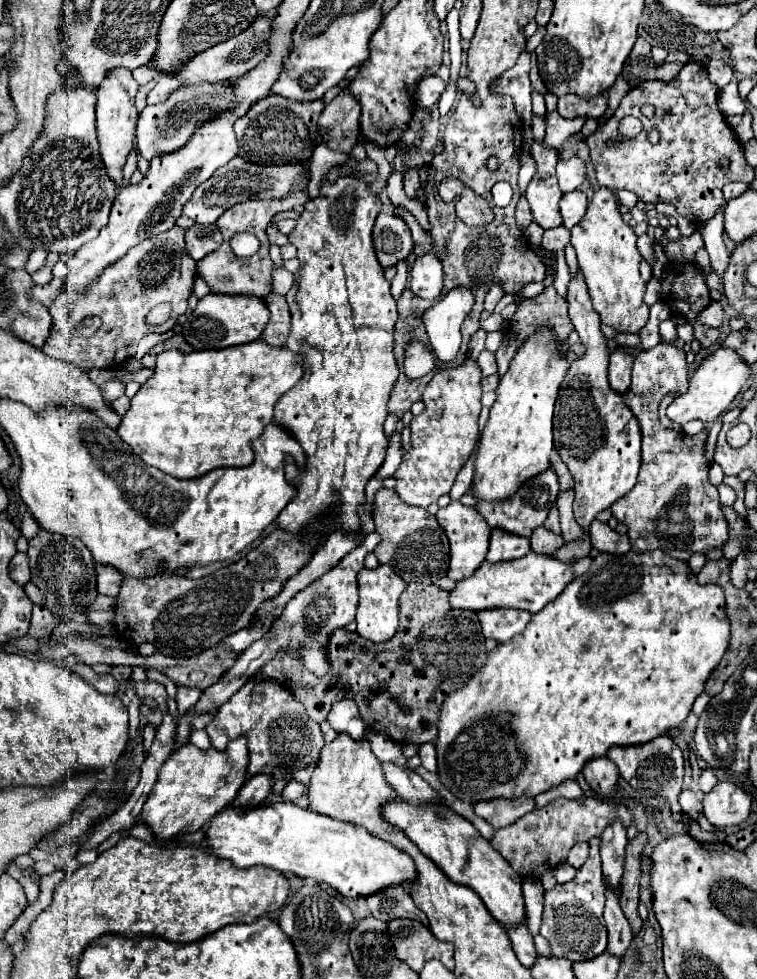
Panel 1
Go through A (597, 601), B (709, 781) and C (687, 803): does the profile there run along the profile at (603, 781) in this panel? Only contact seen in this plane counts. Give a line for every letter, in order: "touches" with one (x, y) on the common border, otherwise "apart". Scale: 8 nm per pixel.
A: touches (591, 759)
B: apart
C: apart

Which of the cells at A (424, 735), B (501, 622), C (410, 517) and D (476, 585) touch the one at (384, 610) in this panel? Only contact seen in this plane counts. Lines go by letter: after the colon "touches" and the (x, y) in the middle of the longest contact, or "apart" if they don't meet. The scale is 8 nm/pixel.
A: touches (375, 641)
B: apart
C: touches (395, 572)
D: apart

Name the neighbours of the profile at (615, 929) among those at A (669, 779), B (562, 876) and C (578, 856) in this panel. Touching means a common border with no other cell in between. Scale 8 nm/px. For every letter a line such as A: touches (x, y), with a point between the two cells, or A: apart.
A: apart
B: apart
C: apart

